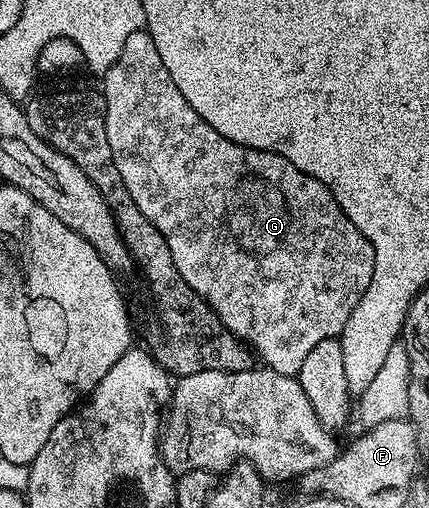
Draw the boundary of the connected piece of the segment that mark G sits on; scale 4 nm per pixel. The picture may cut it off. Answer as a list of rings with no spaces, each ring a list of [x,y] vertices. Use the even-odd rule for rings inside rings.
[[[142,28],[127,36],[127,44],[123,44],[123,52],[119,52],[119,60],[111,64],[111,68],[103,75],[105,87],[105,123],[107,124],[107,144],[111,144],[111,156],[115,156],[115,168],[119,168],[119,176],[123,176],[123,184],[127,184],[127,192],[131,192],[131,200],[159,228],[163,240],[167,240],[167,248],[171,252],[171,260],[175,260],[175,268],[179,268],[179,276],[187,280],[187,284],[198,294],[210,308],[217,313],[219,320],[234,336],[250,351],[261,358],[266,367],[280,374],[297,376],[303,360],[314,351],[317,344],[328,338],[340,339],[343,328],[355,312],[355,304],[363,300],[363,292],[371,284],[371,272],[375,272],[375,248],[371,248],[371,240],[347,220],[347,216],[333,199],[333,193],[319,180],[307,176],[307,172],[299,172],[291,160],[279,156],[275,152],[247,148],[243,144],[235,144],[227,140],[187,100],[183,100],[183,92],[175,88],[175,80],[171,80],[171,72],[163,65],[159,57],[159,48],[155,48],[155,40],[151,40],[148,30]]]

